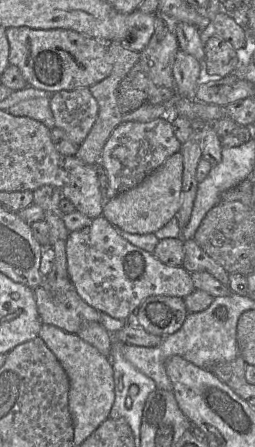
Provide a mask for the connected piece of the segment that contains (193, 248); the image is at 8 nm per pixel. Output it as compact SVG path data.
M193 239L183 241L184 259L182 267L189 273L207 272L224 285L229 283L229 273L208 256Z

